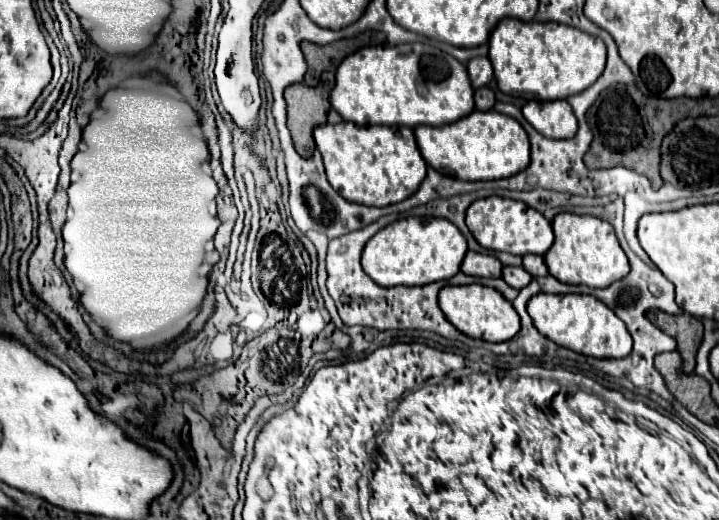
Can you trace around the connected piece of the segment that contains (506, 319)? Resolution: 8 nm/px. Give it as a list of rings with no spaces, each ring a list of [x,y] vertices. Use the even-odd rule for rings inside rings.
[[[457,285],[457,287],[443,287],[439,291],[439,307],[445,313],[445,317],[465,335],[475,337],[475,339],[483,339],[483,341],[493,341],[493,343],[501,343],[501,341],[509,341],[511,337],[515,337],[521,329],[519,323],[519,315],[513,309],[513,305],[493,287],[485,287],[485,285]]]

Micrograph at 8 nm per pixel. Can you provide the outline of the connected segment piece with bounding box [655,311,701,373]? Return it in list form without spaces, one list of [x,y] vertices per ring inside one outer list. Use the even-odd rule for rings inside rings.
[[[657,311],[657,323],[661,331],[671,335],[677,341],[677,349],[683,357],[683,371],[693,373],[695,369],[695,353],[701,341],[701,319],[683,313],[683,315],[669,315]]]

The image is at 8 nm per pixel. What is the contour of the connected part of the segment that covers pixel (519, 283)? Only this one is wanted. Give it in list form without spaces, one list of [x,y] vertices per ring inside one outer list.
[[[503,267],[503,279],[507,285],[515,289],[523,289],[533,279],[523,267]]]

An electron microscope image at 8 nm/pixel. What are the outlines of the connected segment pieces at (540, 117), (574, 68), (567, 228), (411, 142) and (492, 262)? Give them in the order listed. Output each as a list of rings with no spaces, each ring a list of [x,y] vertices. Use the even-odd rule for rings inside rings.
[[[567,101],[557,103],[535,103],[523,105],[523,117],[549,139],[569,139],[577,133],[577,119]]]
[[[507,17],[497,23],[489,37],[489,59],[495,69],[499,91],[523,99],[553,101],[585,91],[603,73],[605,57],[607,49],[599,37],[551,21],[525,23]]]
[[[559,213],[553,219],[555,241],[545,253],[549,273],[569,285],[607,287],[629,273],[629,261],[613,233],[613,227],[599,217],[585,217],[573,213]]]
[[[341,121],[313,129],[313,139],[323,155],[331,187],[353,203],[371,207],[399,203],[417,191],[427,171],[427,163],[421,159],[411,127],[361,127]]]
[[[467,251],[461,271],[465,275],[477,275],[477,277],[501,277],[501,261],[493,255],[483,255],[475,251]]]

